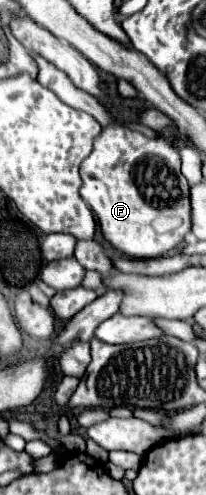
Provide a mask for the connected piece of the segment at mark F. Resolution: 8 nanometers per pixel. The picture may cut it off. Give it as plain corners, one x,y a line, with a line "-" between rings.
116,118
94,138
90,156
80,164
80,196
96,214
104,238
130,258
158,258
176,248
190,230
190,186
180,172
178,148
166,138
148,138

